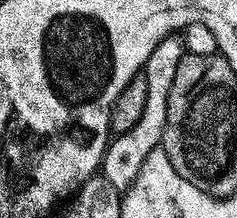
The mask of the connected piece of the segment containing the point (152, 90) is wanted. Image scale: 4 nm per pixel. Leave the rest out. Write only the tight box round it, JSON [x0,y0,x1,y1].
[102,37,186,191]

